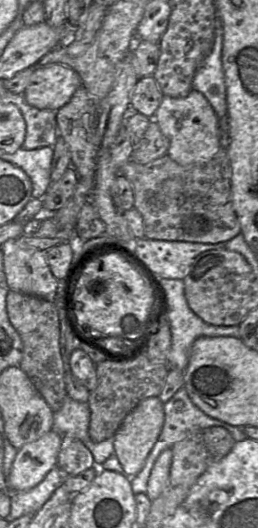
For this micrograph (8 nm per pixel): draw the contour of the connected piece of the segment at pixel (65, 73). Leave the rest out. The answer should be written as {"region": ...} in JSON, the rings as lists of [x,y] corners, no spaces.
{"region":[[[67,65],[37,66],[23,96],[35,108],[58,111],[82,85],[79,74]]]}

